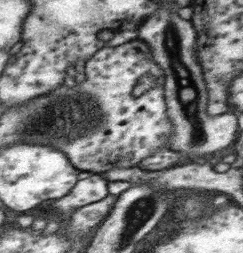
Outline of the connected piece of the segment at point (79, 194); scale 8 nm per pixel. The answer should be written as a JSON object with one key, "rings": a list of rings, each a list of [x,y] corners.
{"rings":[[[99,174],[78,180],[78,183],[65,197],[50,202],[50,208],[56,208],[59,214],[73,212],[76,208],[86,206],[92,202],[99,202],[107,195],[106,180],[100,178]]]}

